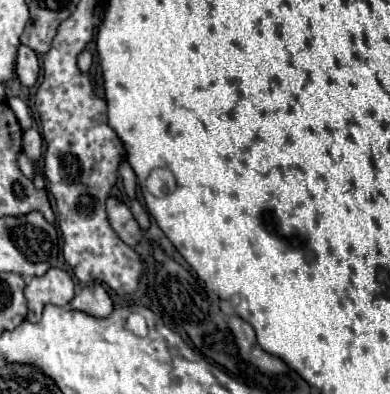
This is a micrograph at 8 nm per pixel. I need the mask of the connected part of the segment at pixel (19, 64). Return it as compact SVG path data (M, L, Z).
M20 46L16 58L16 76L20 84L32 88L38 82L38 74L40 74L40 62L36 52L30 50L28 46Z

